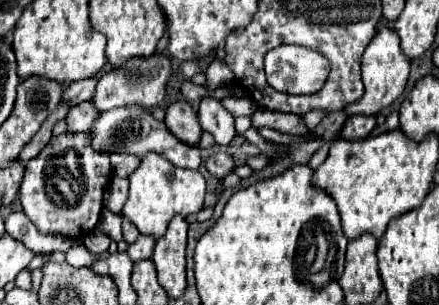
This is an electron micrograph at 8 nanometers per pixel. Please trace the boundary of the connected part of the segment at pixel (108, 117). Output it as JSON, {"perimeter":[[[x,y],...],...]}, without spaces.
{"perimeter":[[[132,105],[132,107],[120,107],[114,111],[106,111],[98,117],[98,123],[94,123],[94,129],[90,129],[90,135],[94,135],[94,147],[102,147],[102,151],[126,151],[134,153],[138,157],[144,157],[148,151],[158,151],[162,153],[170,163],[176,167],[188,167],[188,169],[198,169],[202,163],[200,157],[200,147],[188,145],[178,141],[170,129],[166,127],[164,121],[156,121],[150,111],[144,107]]]}

